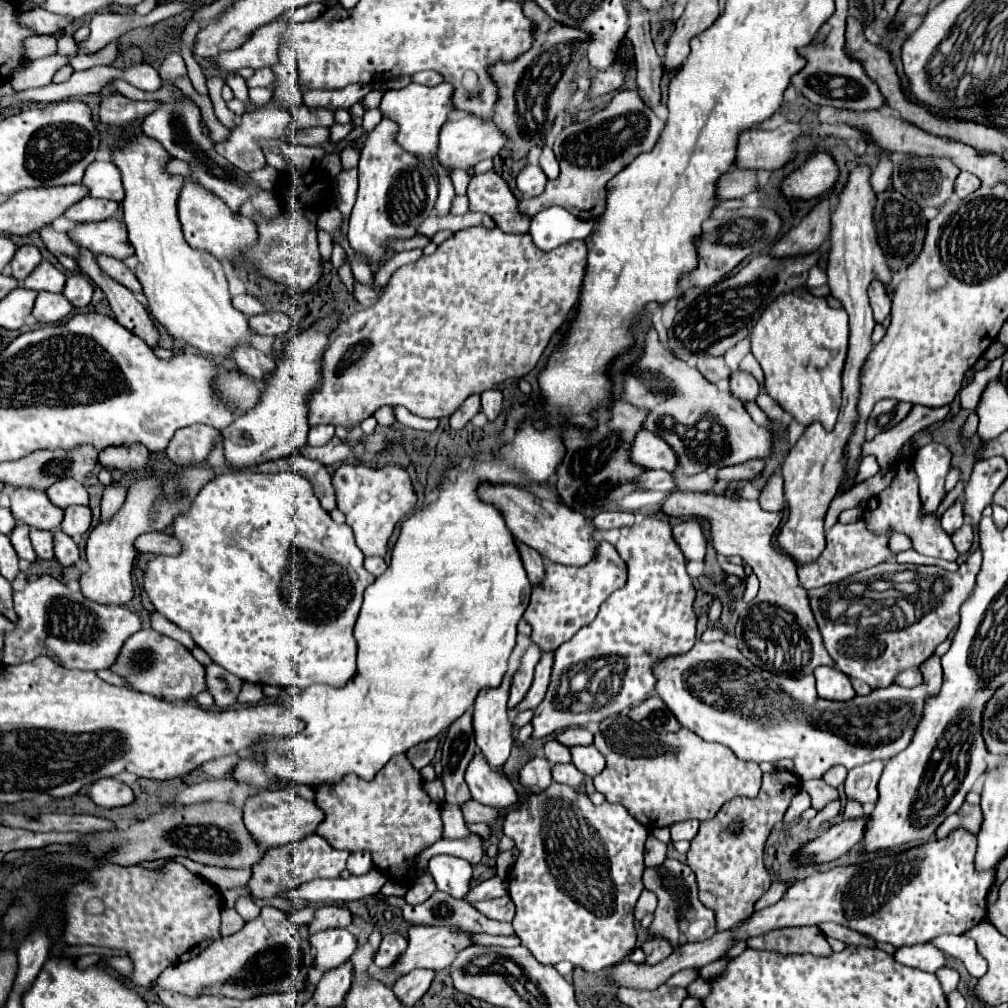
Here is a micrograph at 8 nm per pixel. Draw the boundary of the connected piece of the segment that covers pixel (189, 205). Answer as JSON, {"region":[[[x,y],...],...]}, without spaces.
{"region":[[[186,181],[182,187],[180,199],[178,199],[178,217],[184,229],[186,241],[192,247],[208,251],[218,259],[232,261],[234,257],[240,255],[244,247],[252,247],[258,239],[252,219],[230,211],[230,207],[222,199],[216,199],[212,191],[206,191],[202,185],[194,181]]]}

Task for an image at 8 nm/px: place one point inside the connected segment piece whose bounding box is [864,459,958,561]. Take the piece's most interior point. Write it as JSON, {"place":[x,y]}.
{"place":[897,508]}

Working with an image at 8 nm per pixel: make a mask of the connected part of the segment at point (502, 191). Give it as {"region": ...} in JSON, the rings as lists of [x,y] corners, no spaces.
{"region":[[[494,169],[484,175],[474,175],[466,195],[470,211],[486,213],[504,233],[528,233],[530,217],[518,211],[518,199]]]}

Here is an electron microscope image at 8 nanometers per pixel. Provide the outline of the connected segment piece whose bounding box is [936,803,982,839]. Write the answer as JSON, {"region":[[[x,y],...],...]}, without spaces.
{"region":[[[964,803],[954,815],[950,815],[950,817],[944,819],[944,823],[936,831],[936,837],[944,839],[956,827],[964,827],[964,829],[968,829],[972,833],[978,833],[980,823],[982,823],[982,809],[978,805]]]}

